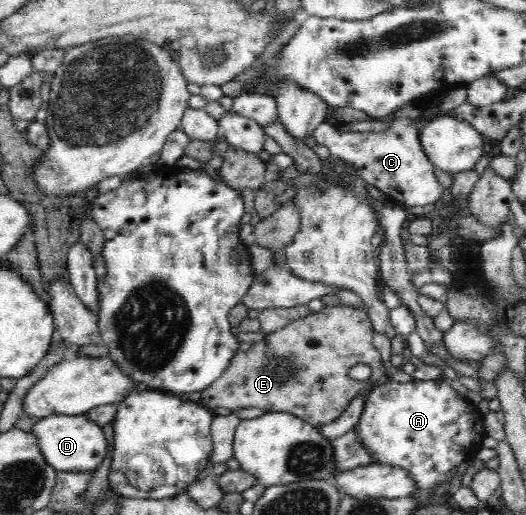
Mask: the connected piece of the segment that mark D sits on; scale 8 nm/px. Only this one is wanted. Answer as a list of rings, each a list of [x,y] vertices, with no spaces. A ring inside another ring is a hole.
[[[55,414],[40,419],[33,428],[39,450],[46,463],[57,471],[83,473],[95,470],[107,454],[107,439],[99,426],[83,415]]]

